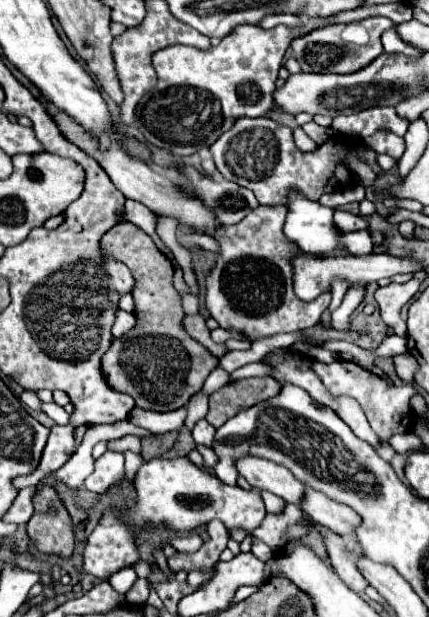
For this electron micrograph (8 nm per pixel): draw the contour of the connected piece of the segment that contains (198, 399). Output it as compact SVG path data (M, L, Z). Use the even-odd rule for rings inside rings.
M203 391L195 393L189 399L189 403L187 403L187 419L185 419L185 425L189 429L193 429L193 425L207 415L207 401L209 401L209 397Z

